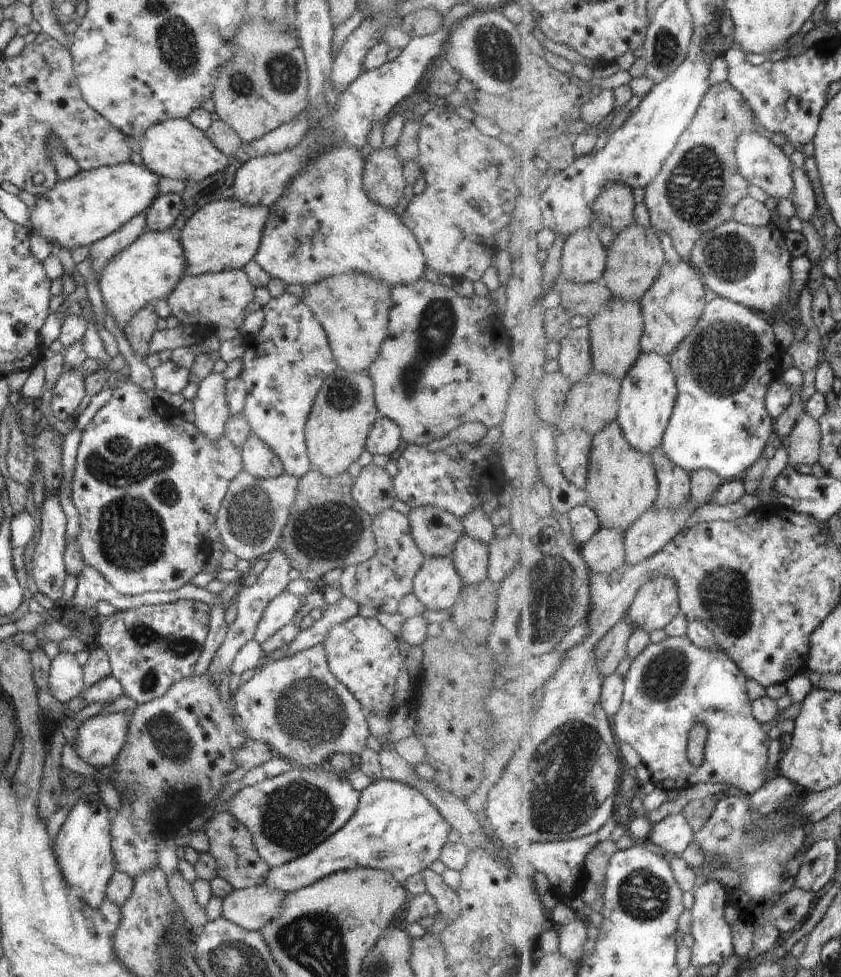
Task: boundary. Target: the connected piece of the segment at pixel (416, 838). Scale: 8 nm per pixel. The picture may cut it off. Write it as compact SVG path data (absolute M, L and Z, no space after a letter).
M384 778L375 780L360 791L358 808L342 828L318 844L312 852L268 869L265 884L268 888L291 893L334 872L380 868L390 872L404 887L410 876L439 859L450 831L446 818L415 788Z

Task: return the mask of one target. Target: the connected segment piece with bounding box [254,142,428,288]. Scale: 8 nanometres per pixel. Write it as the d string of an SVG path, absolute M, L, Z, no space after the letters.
M330 144L330 148L319 156L314 156L286 184L282 196L276 200L274 206L268 208L270 216L262 228L262 238L258 252L255 254L256 264L264 272L268 272L271 278L282 280L287 286L310 286L318 280L344 274L344 272L362 272L382 279L390 288L396 284L414 284L424 276L424 270L428 267L414 234L394 213L394 209L384 208L382 204L376 204L370 200L370 196L364 192L363 172L365 160L350 144Z

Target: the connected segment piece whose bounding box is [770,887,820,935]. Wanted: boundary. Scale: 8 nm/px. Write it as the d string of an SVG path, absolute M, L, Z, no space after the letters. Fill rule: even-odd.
M796 887L781 895L772 914L770 922L780 928L785 935L797 930L809 917L820 895Z

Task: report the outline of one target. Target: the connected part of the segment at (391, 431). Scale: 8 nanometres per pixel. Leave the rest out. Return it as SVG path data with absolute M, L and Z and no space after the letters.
M379 415L378 420L372 424L372 428L368 432L365 450L372 456L380 454L380 456L393 458L398 453L402 439L398 424L392 422L390 418Z

